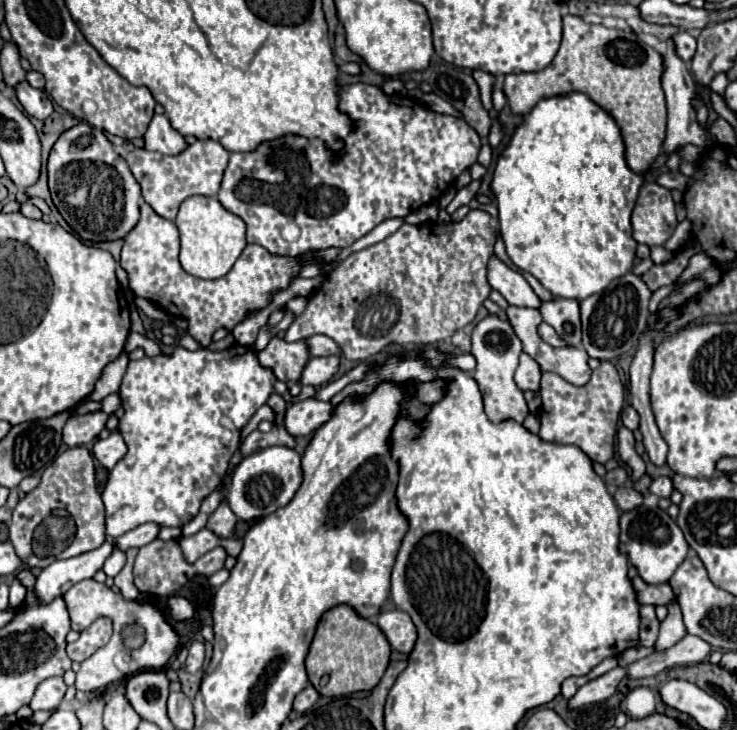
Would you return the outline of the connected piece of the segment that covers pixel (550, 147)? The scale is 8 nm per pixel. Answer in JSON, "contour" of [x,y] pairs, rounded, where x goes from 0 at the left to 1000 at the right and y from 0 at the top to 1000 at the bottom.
{"contour":[[[775,126],[769,132],[753,132],[753,134],[742,134],[734,137],[715,159],[712,167],[699,178],[691,200],[680,208],[674,227],[672,227],[672,241],[669,241],[669,263],[672,263],[672,274],[674,274],[674,285],[677,285],[677,315],[680,315],[680,326],[685,332],[688,348],[696,356],[699,364],[704,364],[707,370],[723,375],[734,392],[739,397],[745,397],[750,405],[758,408],[777,408],[777,411],[794,411],[807,400],[821,397],[834,381],[843,381],[845,375],[851,375],[851,370],[859,367],[859,356],[862,356],[862,340],[864,332],[856,323],[856,312],[853,312],[853,293],[859,290],[867,258],[874,248],[874,238],[862,238],[859,233],[851,230],[848,225],[848,200],[843,192],[843,181],[834,170],[834,164],[815,151],[805,137],[799,137],[794,129],[788,126]]]}

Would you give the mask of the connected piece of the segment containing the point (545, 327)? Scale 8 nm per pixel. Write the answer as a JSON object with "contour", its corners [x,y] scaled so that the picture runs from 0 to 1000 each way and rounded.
{"contour":[[[734,441],[731,444],[731,449],[729,449],[729,455],[731,455],[731,460],[734,460],[734,466],[739,466],[742,471],[748,471],[748,474],[769,474],[753,455],[750,455],[750,449],[745,447],[745,444],[739,444],[739,441]]]}

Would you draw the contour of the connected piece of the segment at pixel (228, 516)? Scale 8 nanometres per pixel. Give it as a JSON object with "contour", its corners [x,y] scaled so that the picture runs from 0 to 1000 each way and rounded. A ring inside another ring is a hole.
{"contour":[[[303,685],[303,688],[297,690],[297,696],[284,707],[281,723],[284,723],[284,726],[289,726],[294,734],[308,737],[308,734],[313,734],[313,732],[316,732],[319,718],[322,718],[322,710],[319,710],[319,704],[313,701],[311,690]]]}

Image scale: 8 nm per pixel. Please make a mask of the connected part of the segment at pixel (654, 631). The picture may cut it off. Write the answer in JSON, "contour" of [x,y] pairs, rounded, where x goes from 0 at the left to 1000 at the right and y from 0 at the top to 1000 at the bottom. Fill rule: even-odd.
{"contour":[[[875,827],[870,833],[870,885],[886,886],[894,867],[896,852],[889,841],[889,830]]]}

